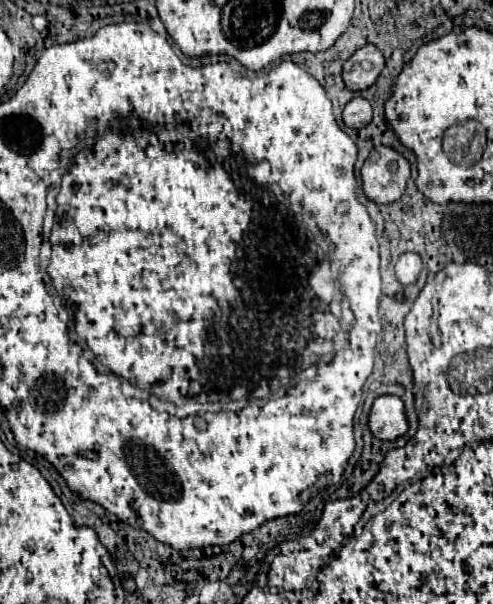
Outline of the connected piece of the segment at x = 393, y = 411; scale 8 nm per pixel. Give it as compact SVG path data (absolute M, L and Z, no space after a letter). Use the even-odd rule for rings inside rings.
M381 395L373 401L369 411L369 429L375 439L393 441L407 431L403 401L395 395Z

